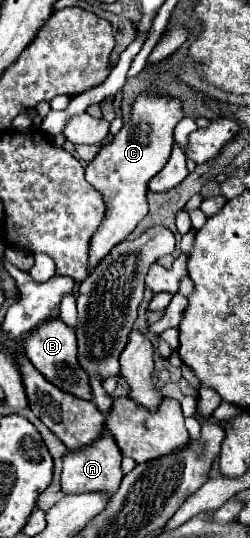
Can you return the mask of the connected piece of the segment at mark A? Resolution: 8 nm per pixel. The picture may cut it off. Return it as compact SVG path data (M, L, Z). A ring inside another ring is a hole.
M105 433L105 437L99 437L93 445L81 449L81 451L73 451L67 457L63 457L63 473L61 473L61 491L67 495L75 495L75 493L105 493L107 497L111 497L123 479L123 471L121 471L121 451L117 449L117 443L113 441L113 437L109 433Z

